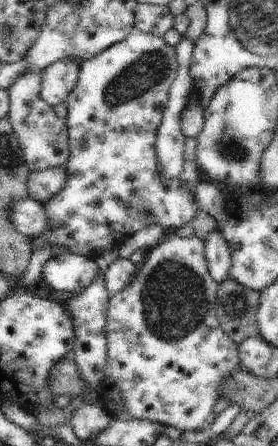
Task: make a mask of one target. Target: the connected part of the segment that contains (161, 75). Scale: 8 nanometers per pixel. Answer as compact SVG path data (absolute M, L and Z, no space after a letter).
M136 26L130 31L128 37L125 37L122 41L111 45L106 51L98 53L96 57L81 62L78 83L76 83L76 87L72 89L65 101L66 105L68 105L68 113L65 122L66 127L68 127L68 135L70 138L70 157L67 163L68 181L66 181L66 187L64 187L58 195L54 195L50 201L45 203L46 217L48 217L48 219L46 219L46 221L48 221L46 225L48 225L48 227L44 229L44 233L42 233L40 237L31 239L32 243L30 243L30 245L32 245L32 253L46 245L62 246L64 247L64 251L60 255L63 253L71 253L95 260L103 250L117 248L124 243L127 237L134 235L137 231L142 231L142 229L148 227L148 225L162 225L164 229L172 229L175 231L190 224L192 219L196 217L196 211L198 211L200 207L194 191L188 191L188 189L182 185L182 181L180 181L179 177L176 177L176 179L164 179L164 177L158 173L155 139L158 126L163 118L164 109L166 109L169 87L172 85L177 74L177 67L178 60L175 47L166 43L163 37L141 32Z

